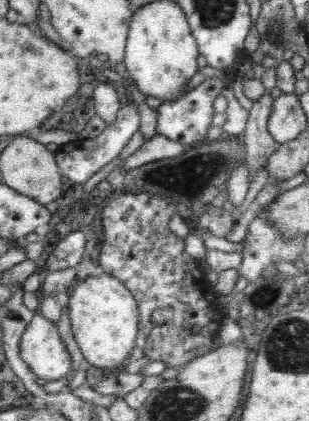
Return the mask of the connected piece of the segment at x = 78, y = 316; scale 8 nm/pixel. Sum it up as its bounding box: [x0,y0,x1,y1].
[69,271,139,372]

